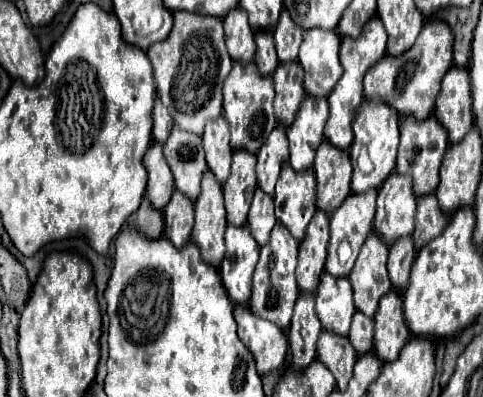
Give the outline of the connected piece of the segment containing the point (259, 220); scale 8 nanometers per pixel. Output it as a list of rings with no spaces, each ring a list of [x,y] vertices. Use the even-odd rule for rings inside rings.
[[[257,188],[253,194],[251,208],[249,208],[247,226],[259,246],[263,246],[267,242],[275,222],[277,222],[277,218],[273,214],[273,198],[269,194],[265,194],[261,188]]]

